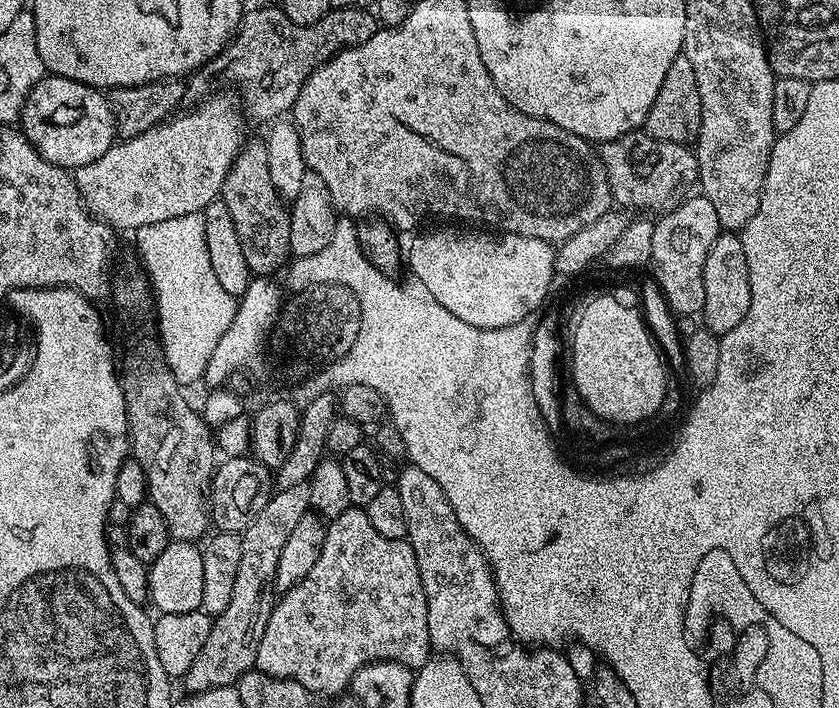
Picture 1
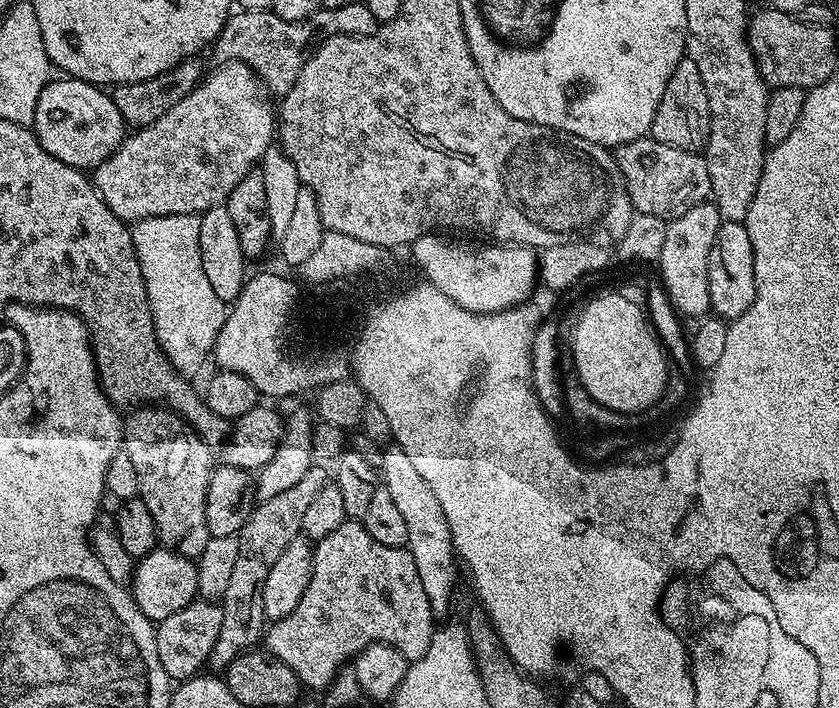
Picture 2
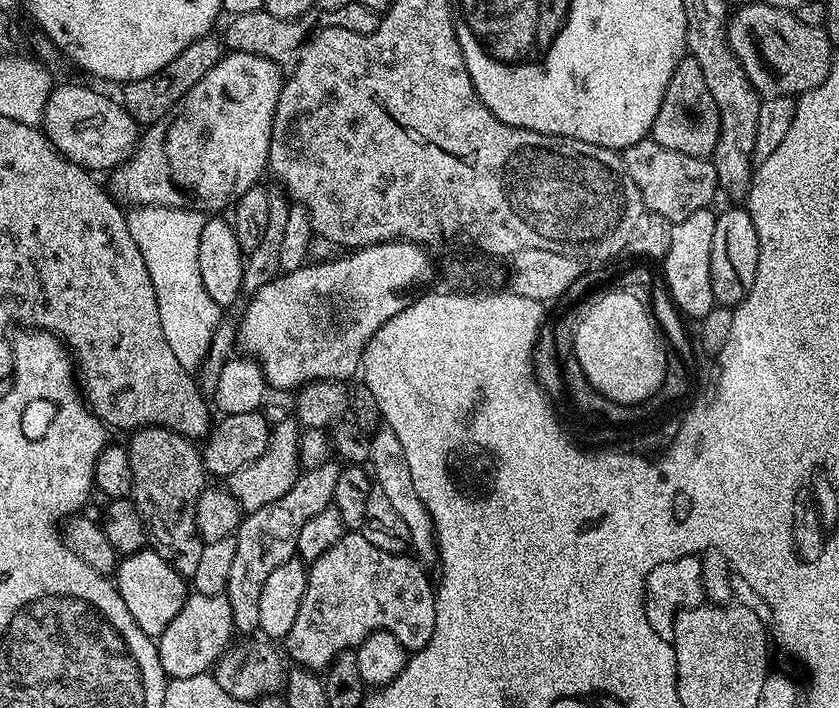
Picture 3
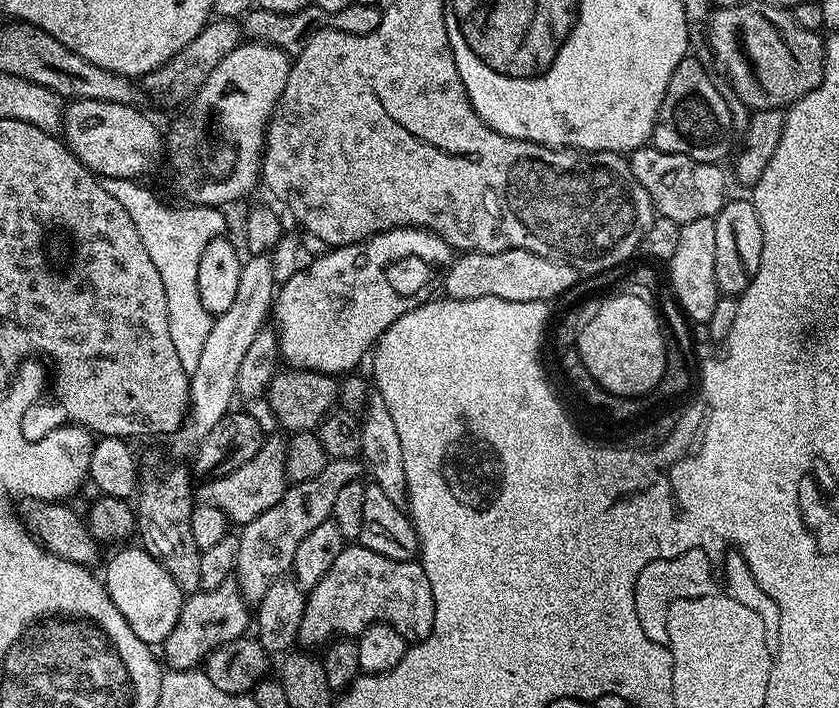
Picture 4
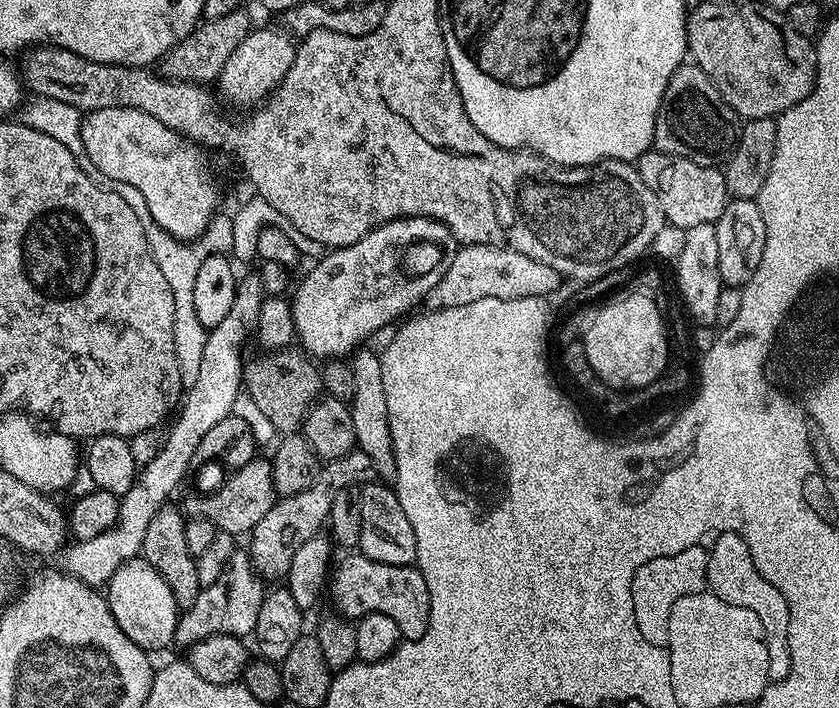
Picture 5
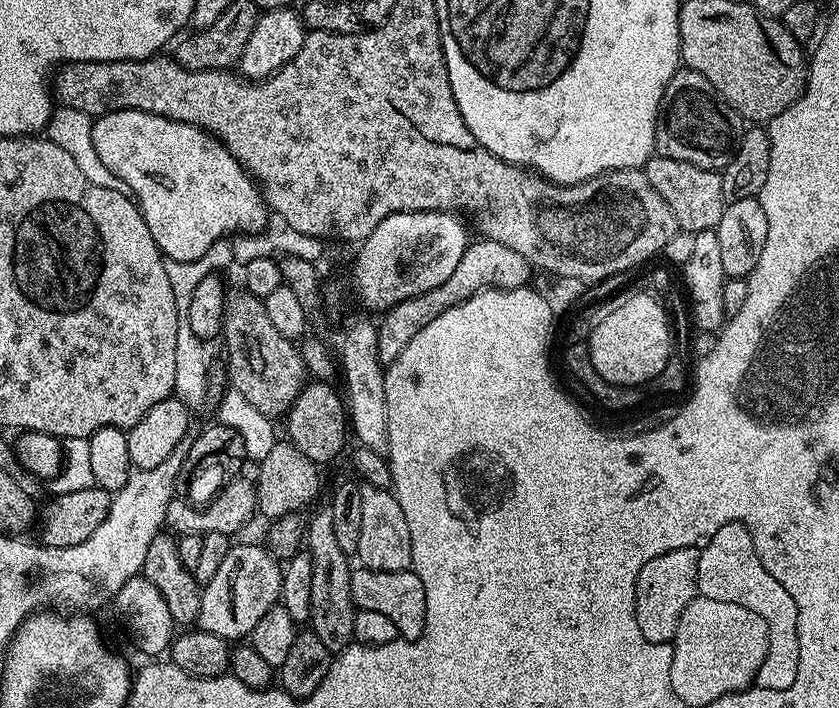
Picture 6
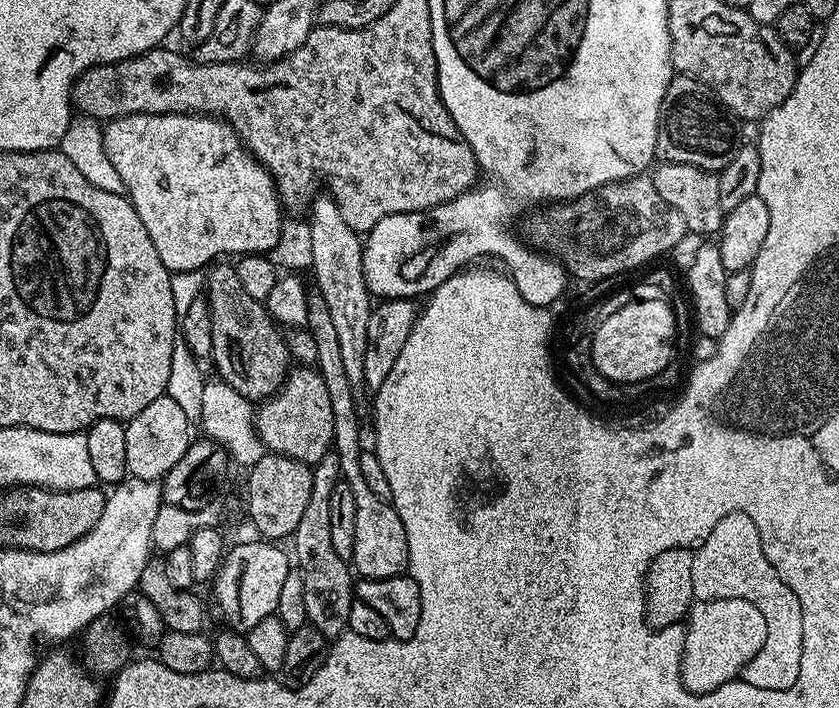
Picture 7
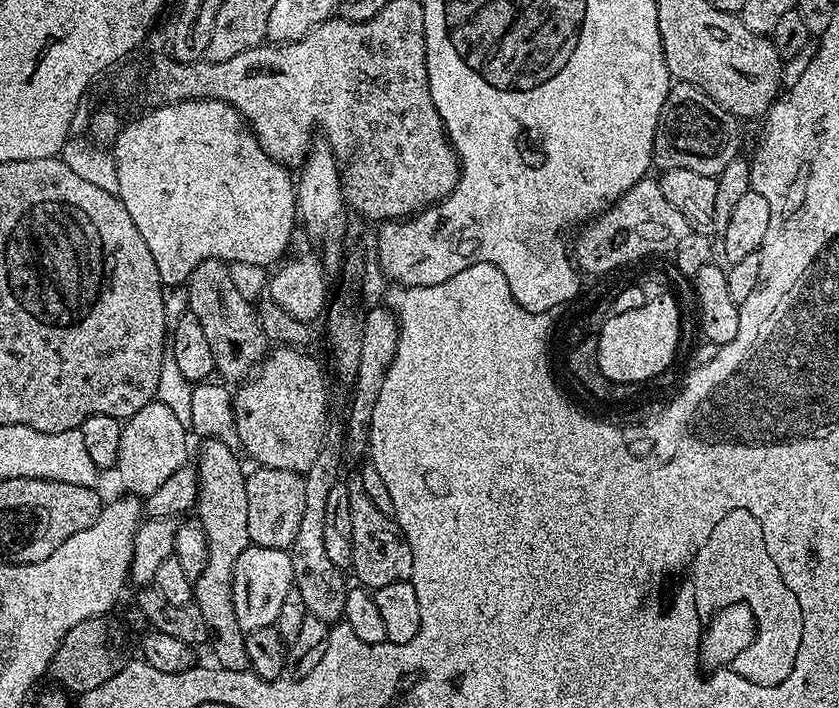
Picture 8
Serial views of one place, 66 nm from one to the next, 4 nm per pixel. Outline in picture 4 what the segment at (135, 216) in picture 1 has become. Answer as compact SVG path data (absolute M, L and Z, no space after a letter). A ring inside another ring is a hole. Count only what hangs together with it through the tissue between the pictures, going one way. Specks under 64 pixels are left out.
M242 42L214 70L187 105L188 117L180 120L166 136L166 152L172 155L172 168L176 171L176 184L184 191L189 205L219 209L220 204L232 204L255 190L262 180L262 161L264 158L264 137L268 130L268 121L276 104L286 90L286 78L290 78L292 60L289 53L273 44ZM216 124L216 137L207 136L204 128Z

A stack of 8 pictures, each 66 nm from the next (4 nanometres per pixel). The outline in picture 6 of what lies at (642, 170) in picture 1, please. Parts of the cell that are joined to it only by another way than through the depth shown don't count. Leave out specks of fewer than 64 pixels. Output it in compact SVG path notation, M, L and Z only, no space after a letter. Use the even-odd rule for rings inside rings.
M654 154L643 167L643 172L658 190L662 202L670 206L677 225L686 232L710 232L715 230L724 213L725 200L722 192L721 173L711 168L699 168L678 158L666 158Z

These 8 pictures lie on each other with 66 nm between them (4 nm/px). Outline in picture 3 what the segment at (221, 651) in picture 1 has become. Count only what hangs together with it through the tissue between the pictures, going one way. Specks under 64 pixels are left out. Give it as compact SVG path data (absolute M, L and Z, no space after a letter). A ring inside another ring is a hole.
M330 459L322 466L301 471L300 477L278 498L278 502L270 502L270 506L262 506L262 510L247 513L236 529L236 545L234 546L234 562L230 569L227 597L230 612L234 614L236 632L248 634L258 629L258 601L262 595L262 586L266 586L266 578L282 562L296 556L298 533L302 526L314 518L314 514L322 514L322 510L332 507L334 486L338 483L341 465Z

